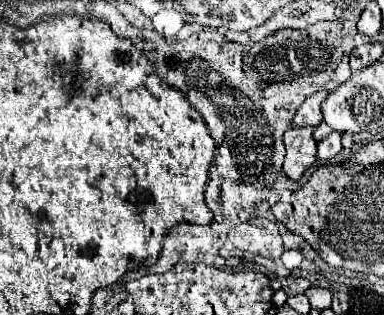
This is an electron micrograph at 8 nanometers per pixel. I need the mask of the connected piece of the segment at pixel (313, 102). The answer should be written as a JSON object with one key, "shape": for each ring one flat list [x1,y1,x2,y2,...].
{"shape":[[320,90,312,96,308,96,304,100,304,104,298,108,296,116,294,116,294,124,296,126,318,126,322,122,322,112,320,112,320,104,322,100,326,100,328,92]]}

